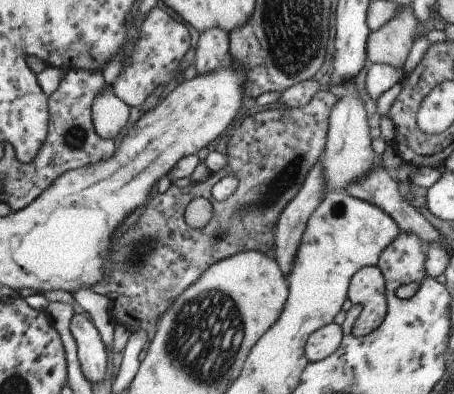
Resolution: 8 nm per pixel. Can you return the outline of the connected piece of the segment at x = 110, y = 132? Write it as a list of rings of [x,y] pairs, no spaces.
[[[110,85],[104,86],[93,97],[91,105],[94,131],[104,139],[113,139],[130,117],[129,107],[112,91]]]

